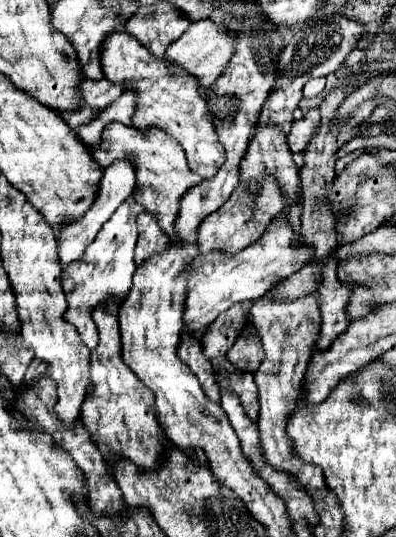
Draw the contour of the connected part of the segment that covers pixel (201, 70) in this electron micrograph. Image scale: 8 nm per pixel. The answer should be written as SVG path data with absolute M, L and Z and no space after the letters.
M197 21L177 41L169 45L169 49L165 51L165 61L183 67L191 77L197 79L201 87L209 87L221 75L231 55L233 55L233 35L227 33L223 27L213 25L211 21Z

